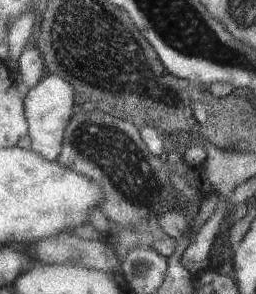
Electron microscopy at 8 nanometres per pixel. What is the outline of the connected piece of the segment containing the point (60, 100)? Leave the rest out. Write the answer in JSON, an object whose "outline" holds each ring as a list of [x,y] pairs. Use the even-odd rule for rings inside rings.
{"outline":[[[50,74],[42,77],[40,84],[29,90],[24,99],[25,114],[29,123],[30,148],[44,156],[50,162],[59,160],[63,151],[64,136],[68,129],[68,124],[74,116],[74,106],[78,104],[74,88],[60,76]]]}

